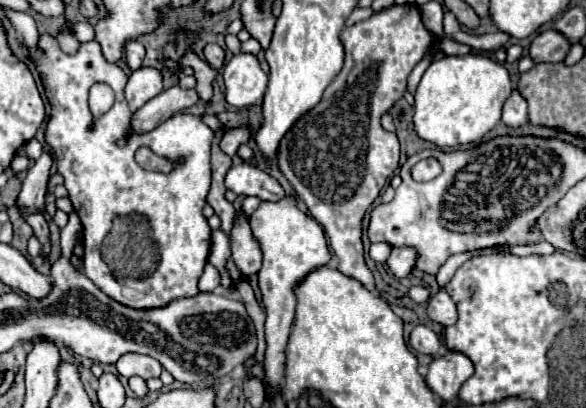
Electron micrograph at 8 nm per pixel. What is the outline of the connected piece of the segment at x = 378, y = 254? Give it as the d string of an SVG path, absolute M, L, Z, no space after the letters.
M372 243L370 247L370 257L376 261L376 263L384 263L388 259L388 253L392 251L392 247L388 243Z

